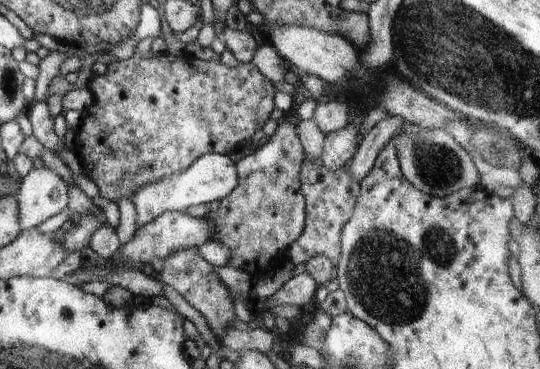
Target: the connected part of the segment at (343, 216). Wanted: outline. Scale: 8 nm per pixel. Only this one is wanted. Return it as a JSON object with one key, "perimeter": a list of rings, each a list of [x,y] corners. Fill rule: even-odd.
{"perimeter":[[[307,156],[300,168],[301,193],[306,202],[305,230],[299,240],[289,247],[287,255],[294,265],[305,264],[310,258],[323,255],[334,264],[340,261],[340,236],[347,221],[355,214],[359,200],[360,184],[346,167],[331,170],[319,160],[309,160]]]}

